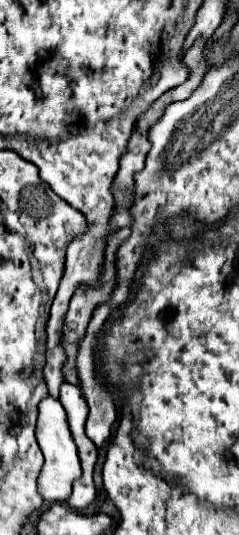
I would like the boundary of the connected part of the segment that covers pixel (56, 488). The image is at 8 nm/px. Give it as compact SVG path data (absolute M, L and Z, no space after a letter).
M46 396L38 406L38 422L36 422L36 440L40 444L40 450L44 452L44 466L42 466L42 480L38 480L38 490L46 502L66 502L72 492L72 482L80 478L80 460L76 452L76 442L70 434L70 426L66 420L64 406L52 398Z

